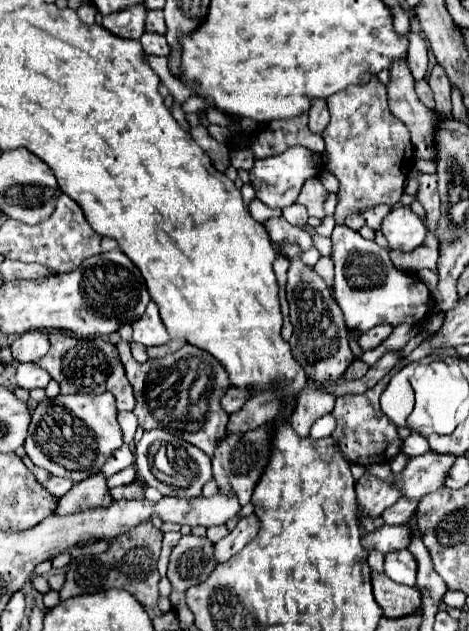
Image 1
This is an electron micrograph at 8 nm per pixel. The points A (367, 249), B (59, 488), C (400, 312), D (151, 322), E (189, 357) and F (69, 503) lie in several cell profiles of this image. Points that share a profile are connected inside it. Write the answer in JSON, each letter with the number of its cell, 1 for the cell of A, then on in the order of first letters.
{"A":1,"B":2,"C":1,"D":3,"E":4,"F":5}

